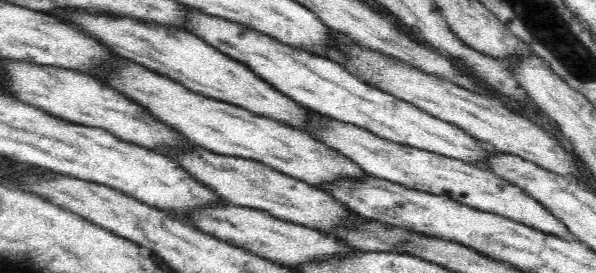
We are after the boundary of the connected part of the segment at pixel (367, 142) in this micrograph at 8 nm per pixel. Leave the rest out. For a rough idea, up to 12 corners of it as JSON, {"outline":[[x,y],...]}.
{"outline":[[335,119],[308,135],[371,177],[574,240],[528,192],[488,170]]}

